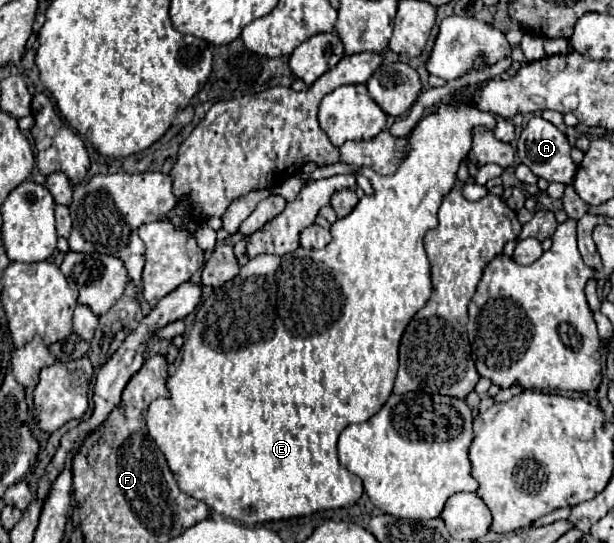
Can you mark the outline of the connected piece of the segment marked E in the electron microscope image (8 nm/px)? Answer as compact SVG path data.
M455 91L453 97L449 101L441 101L437 105L435 113L425 115L415 129L409 135L409 143L405 147L405 155L399 161L399 167L393 175L385 177L375 173L373 169L365 169L365 167L357 167L356 165L347 165L343 163L335 163L333 165L325 165L318 167L312 173L297 172L296 176L305 181L316 181L328 178L337 174L354 174L364 175L367 177L373 187L373 195L363 195L363 199L359 199L357 207L337 219L331 225L331 235L333 241L325 247L325 249L303 249L299 247L293 253L287 255L259 255L255 259L251 259L245 267L241 267L241 273L231 279L229 283L225 283L223 287L211 291L211 295L207 295L201 305L197 307L197 317L195 323L191 327L191 333L183 345L183 359L179 369L167 379L167 389L171 393L171 397L158 398L154 400L147 411L147 427L149 427L149 435L153 437L153 441L159 445L159 449L163 451L169 469L173 471L179 489L199 501L203 501L209 509L231 517L235 521L245 523L247 527L253 527L255 523L265 523L265 521L279 521L279 519L293 519L293 517L303 517L303 515L311 515L317 511L325 511L325 509L337 509L337 507L351 507L357 503L357 499L363 495L363 483L357 475L353 475L347 467L343 467L337 459L337 437L339 433L353 423L363 423L367 419L371 419L389 399L389 395L393 393L393 383L397 377L397 347L401 341L401 335L405 331L405 327L409 325L409 319L413 319L413 315L425 307L425 303L429 301L431 295L431 279L429 279L429 261L423 249L423 235L429 229L437 227L437 211L439 205L443 203L445 195L449 195L449 191L453 191L453 187L457 185L457 169L461 165L461 161L469 155L471 145L473 145L473 129L475 127L487 127L493 129L495 127L495 115L481 111L475 103L471 93L461 93Z

